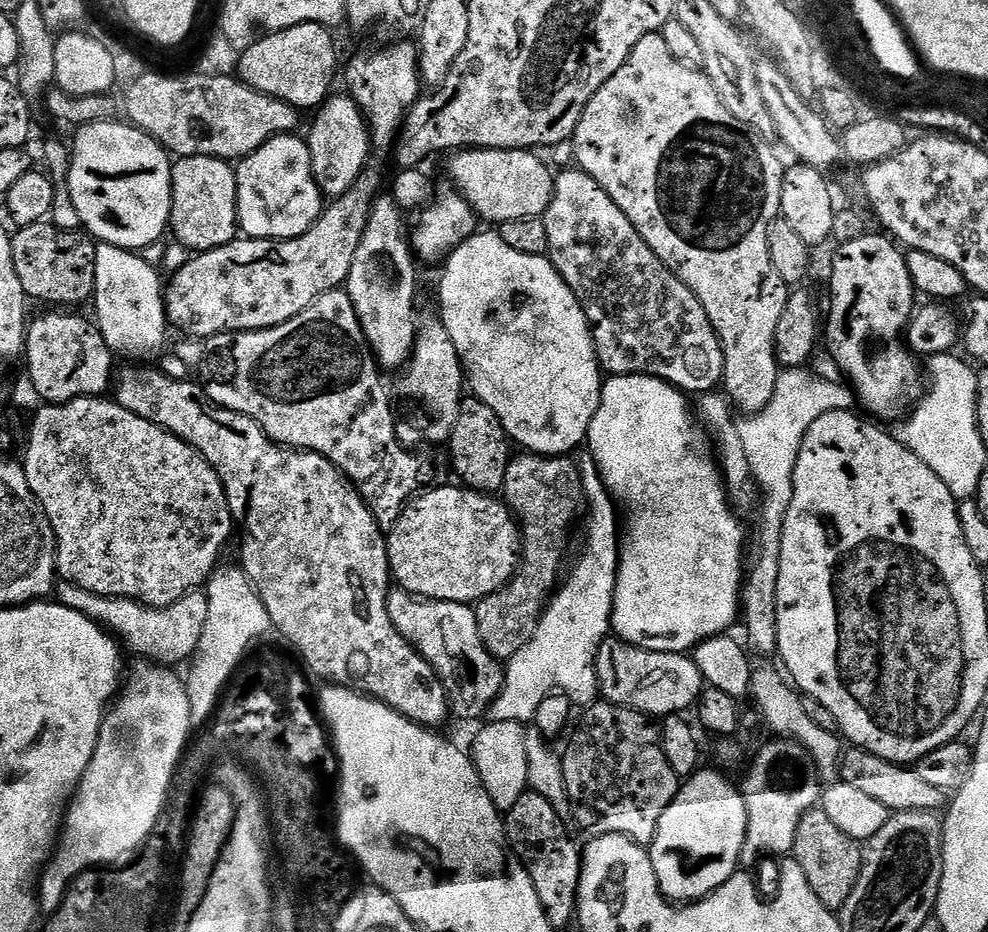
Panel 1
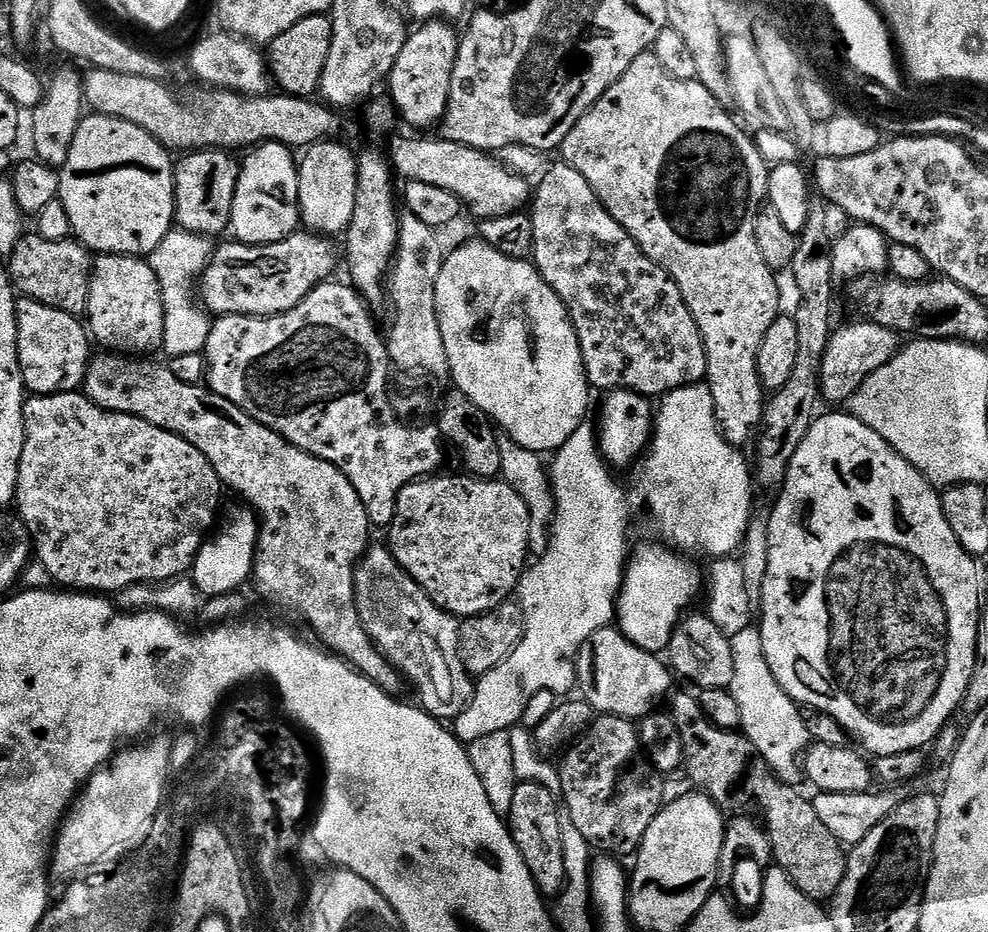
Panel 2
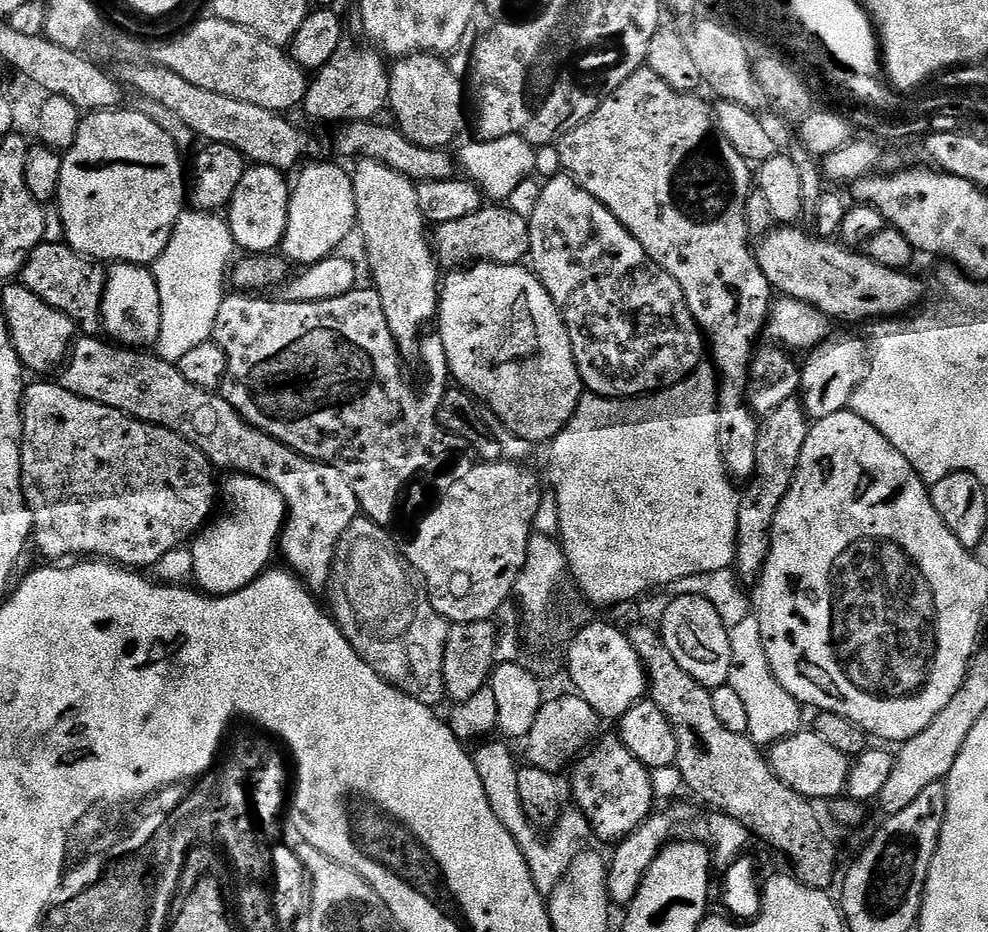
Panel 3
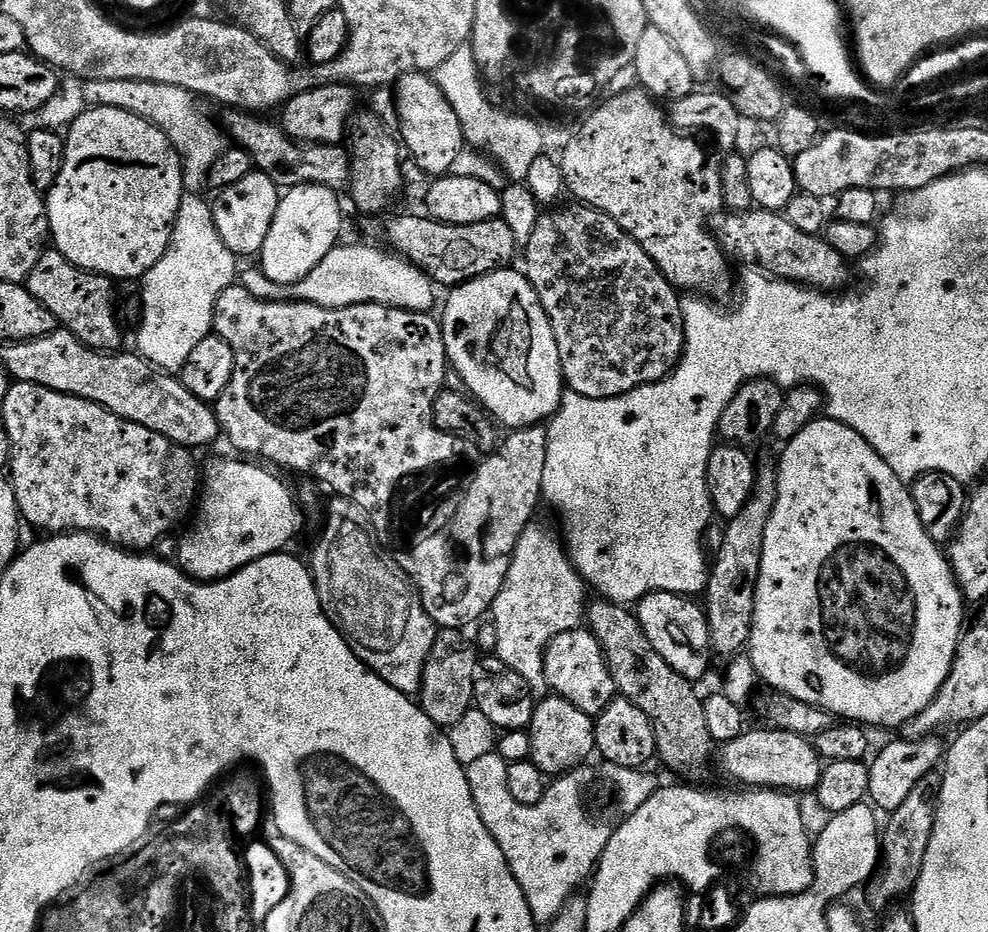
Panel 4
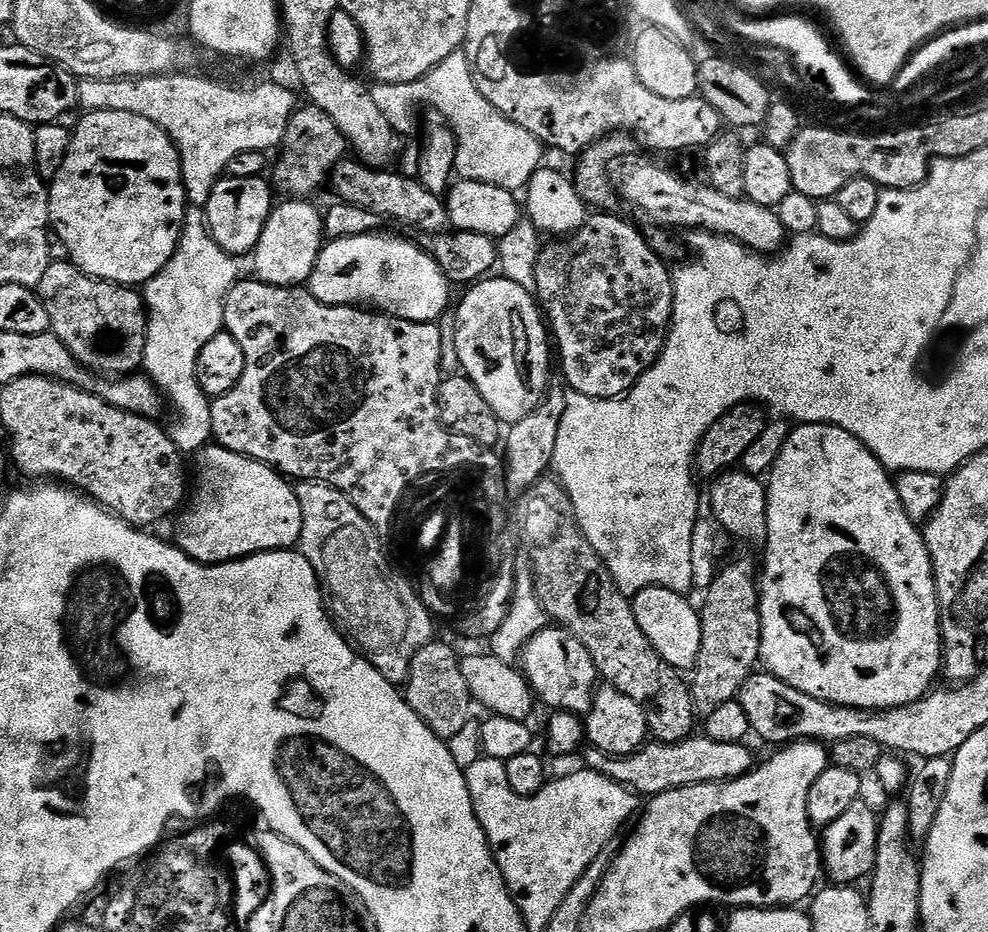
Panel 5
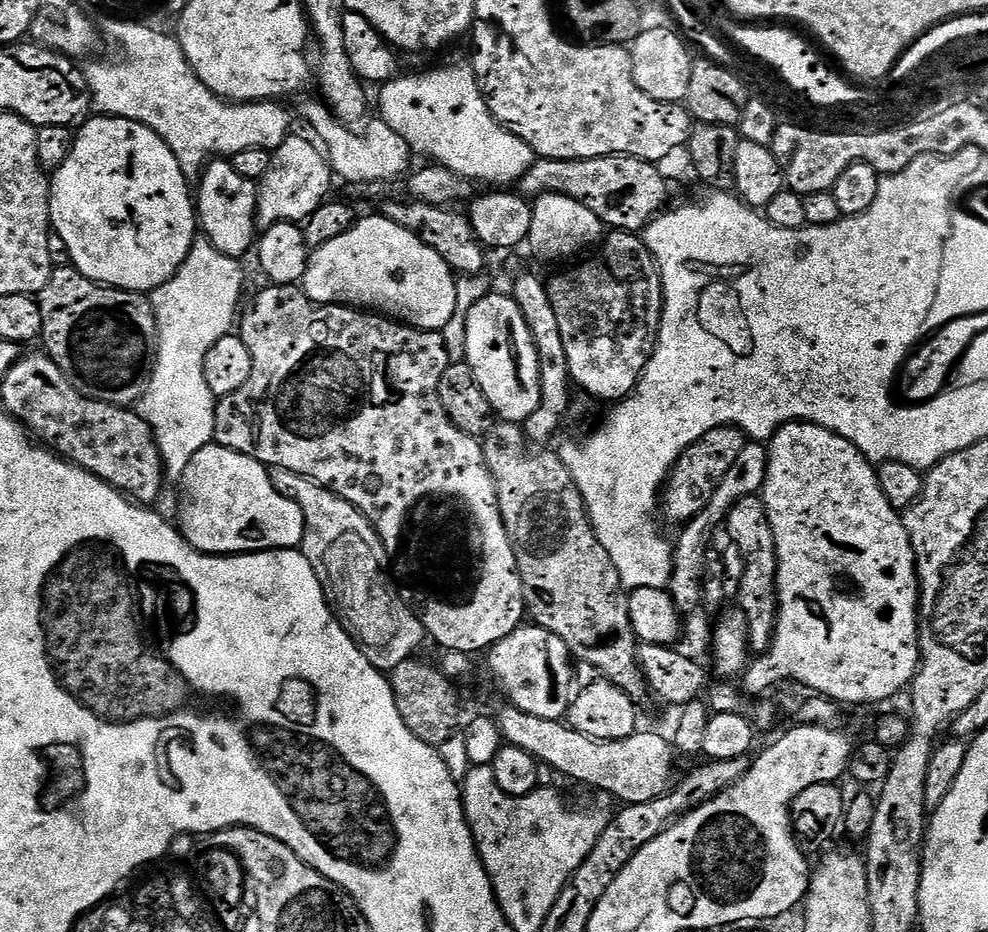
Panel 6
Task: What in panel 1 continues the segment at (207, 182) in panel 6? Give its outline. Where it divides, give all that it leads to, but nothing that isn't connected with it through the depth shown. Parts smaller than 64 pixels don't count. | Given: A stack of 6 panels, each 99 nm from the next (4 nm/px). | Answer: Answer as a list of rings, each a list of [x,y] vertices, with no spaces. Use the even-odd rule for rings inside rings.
[[[296,134],[276,136],[235,165],[239,231],[247,239],[298,238],[314,226],[325,209],[325,197],[312,173],[307,139],[298,137]]]

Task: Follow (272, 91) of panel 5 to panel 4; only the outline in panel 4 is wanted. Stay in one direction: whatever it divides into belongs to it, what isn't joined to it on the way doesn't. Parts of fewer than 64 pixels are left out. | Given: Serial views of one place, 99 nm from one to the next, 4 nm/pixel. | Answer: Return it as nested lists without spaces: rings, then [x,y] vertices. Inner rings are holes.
[[[84,80],[85,105],[93,108],[117,108],[126,110],[143,120],[149,120],[158,126],[170,138],[176,152],[184,162],[184,191],[188,194],[200,194],[209,187],[208,175],[226,151],[226,132],[204,113],[199,99],[185,88],[159,84],[149,80]]]

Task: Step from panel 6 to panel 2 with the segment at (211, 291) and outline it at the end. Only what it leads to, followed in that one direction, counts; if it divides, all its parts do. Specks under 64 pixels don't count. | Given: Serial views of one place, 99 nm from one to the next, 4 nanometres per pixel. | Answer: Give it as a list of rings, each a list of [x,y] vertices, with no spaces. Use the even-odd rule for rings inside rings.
[[[177,227],[166,234],[162,242],[147,257],[148,264],[157,275],[164,299],[165,334],[163,351],[169,357],[182,354],[203,353],[206,338],[210,338],[213,317],[206,311],[205,305],[198,299],[198,281],[204,275],[204,267],[212,258],[214,244],[207,236],[199,236],[185,228]]]

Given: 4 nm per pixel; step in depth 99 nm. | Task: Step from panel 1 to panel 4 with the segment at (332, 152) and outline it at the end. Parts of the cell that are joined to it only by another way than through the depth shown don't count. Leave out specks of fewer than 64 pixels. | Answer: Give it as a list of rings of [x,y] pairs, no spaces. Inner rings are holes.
[[[303,184],[287,189],[281,195],[278,214],[274,214],[274,226],[270,228],[270,234],[266,234],[266,242],[258,253],[258,267],[274,286],[296,284],[306,278],[306,274],[310,274],[310,270],[314,270],[314,266],[318,266],[318,262],[322,262],[322,258],[326,258],[326,254],[337,247],[339,240],[336,239],[339,238],[340,227],[344,224],[344,212],[340,209],[340,200],[336,196],[339,195],[325,184]]]

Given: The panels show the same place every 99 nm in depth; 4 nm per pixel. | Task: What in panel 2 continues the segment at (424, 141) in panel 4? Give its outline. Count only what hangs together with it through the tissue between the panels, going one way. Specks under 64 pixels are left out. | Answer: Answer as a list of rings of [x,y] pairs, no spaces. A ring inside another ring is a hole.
[[[433,18],[429,21],[421,23],[416,29],[409,33],[406,45],[402,48],[398,61],[392,68],[392,72],[388,79],[388,87],[390,86],[389,97],[395,105],[397,113],[404,121],[416,128],[416,130],[424,130],[420,128],[435,127],[440,120],[443,119],[446,106],[449,102],[450,81],[453,78],[454,62],[457,61],[457,54],[460,48],[459,33],[455,32],[455,28],[451,23],[440,18]]]

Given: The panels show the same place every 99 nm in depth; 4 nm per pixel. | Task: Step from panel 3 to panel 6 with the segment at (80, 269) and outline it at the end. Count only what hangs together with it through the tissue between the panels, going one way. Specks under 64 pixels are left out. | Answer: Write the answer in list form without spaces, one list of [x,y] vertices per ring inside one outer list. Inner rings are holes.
[[[75,266],[67,267],[57,267],[50,282],[38,293],[43,351],[66,374],[68,381],[91,400],[135,405],[144,397],[146,388],[142,381],[157,343],[152,301],[143,292],[124,292],[96,284]]]

